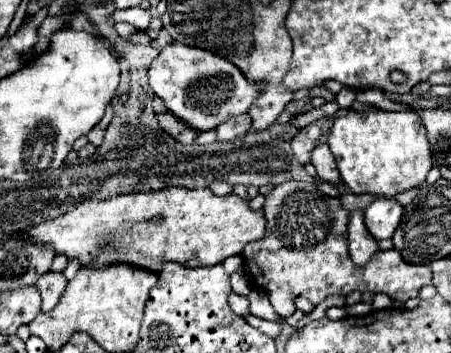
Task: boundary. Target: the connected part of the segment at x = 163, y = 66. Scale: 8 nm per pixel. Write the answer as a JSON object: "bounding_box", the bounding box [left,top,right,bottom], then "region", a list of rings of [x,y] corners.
{"bounding_box":[149,42,257,132],"region":[[[171,42],[149,68],[149,84],[167,110],[195,132],[215,130],[231,116],[245,114],[257,98],[257,84],[249,82],[229,60],[193,46]]]}

